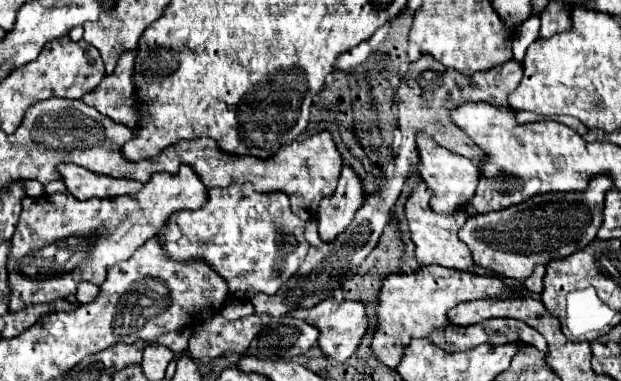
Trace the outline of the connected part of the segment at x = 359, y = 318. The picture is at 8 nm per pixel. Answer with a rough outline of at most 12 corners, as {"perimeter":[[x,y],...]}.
{"perimeter":[[320,301],[304,319],[318,347],[338,363],[368,329],[362,303]]}

